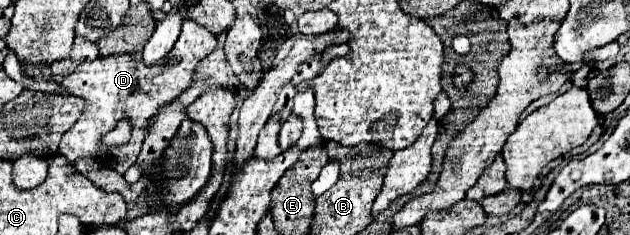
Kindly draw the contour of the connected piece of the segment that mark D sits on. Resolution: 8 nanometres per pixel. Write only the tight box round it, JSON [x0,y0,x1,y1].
[22,18,218,174]

